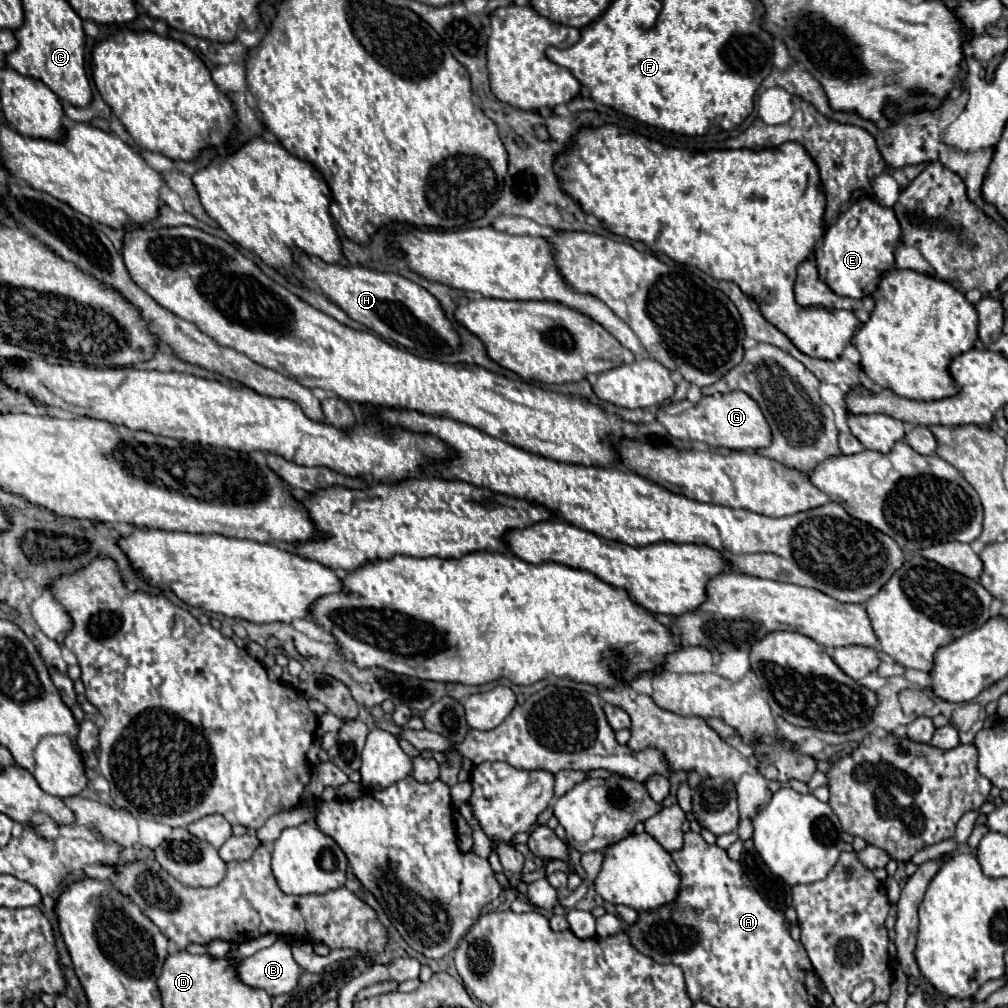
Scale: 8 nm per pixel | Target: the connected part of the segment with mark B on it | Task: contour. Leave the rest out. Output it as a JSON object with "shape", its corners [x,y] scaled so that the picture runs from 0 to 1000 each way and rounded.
{"shape":[[[276,932],[270,939],[252,945],[246,951],[230,949],[234,969],[252,981],[264,983],[268,989],[288,985],[298,969],[298,959],[290,949],[288,938]]]}

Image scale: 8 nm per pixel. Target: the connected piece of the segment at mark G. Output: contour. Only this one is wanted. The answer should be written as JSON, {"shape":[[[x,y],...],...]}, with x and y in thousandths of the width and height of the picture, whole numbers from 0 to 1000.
{"shape":[[[724,388],[720,392],[696,394],[692,400],[685,400],[683,396],[673,400],[663,400],[653,406],[653,418],[661,424],[663,432],[675,438],[694,438],[704,443],[738,447],[738,445],[754,445],[766,439],[766,426],[750,398],[742,394],[738,388]]]}

